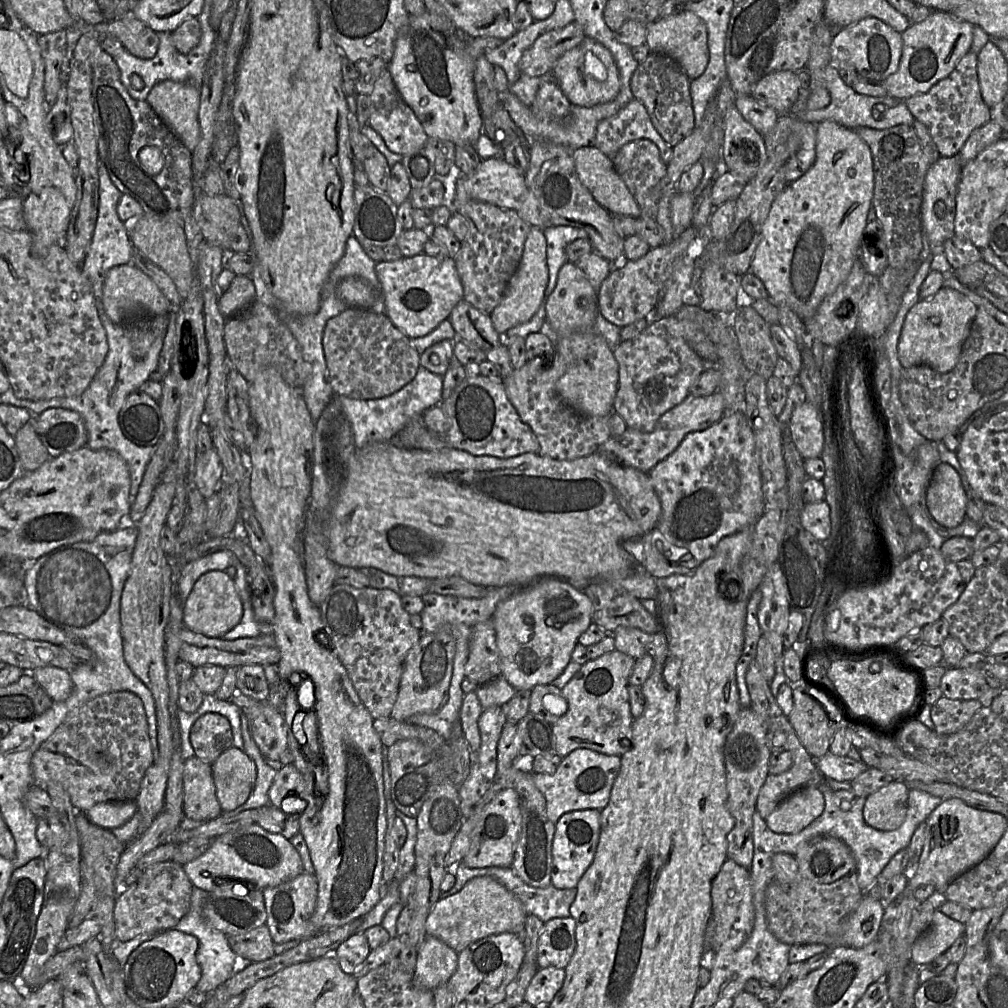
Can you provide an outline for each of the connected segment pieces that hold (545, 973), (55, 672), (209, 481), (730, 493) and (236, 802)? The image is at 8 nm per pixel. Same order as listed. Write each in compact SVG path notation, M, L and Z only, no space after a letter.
M539 968L525 991L524 1001L533 1007L549 1005L562 987L564 979L563 968Z
M45 666L25 672L31 672L34 675L37 682L54 702L66 700L73 690L70 672L65 669Z
M215 448L197 453L195 482L207 500L217 490L224 474L224 467Z
M741 411L725 413L709 428L687 434L668 457L652 468L649 478L661 503L661 516L656 526L642 536L648 560L636 559L636 562L655 579L692 573L712 556L721 539L751 528L765 512L760 457L752 422Z
M231 746L211 766L222 812L242 805L249 797L256 778L253 760L243 750Z

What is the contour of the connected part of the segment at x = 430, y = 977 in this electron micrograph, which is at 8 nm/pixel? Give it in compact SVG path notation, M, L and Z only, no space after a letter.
M427 935L417 950L412 984L419 990L432 990L444 985L457 969L458 953L440 939Z

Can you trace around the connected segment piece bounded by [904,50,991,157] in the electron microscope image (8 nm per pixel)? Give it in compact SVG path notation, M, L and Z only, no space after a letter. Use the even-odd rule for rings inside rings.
M969 50L954 70L927 92L904 100L914 118L923 123L942 157L959 154L970 134L991 120L991 111L984 102L977 76L977 54Z

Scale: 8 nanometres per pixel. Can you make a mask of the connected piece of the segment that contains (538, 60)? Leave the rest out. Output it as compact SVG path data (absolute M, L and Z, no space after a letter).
M574 21L539 35L521 57L521 75L551 76L557 60L565 52L579 45L585 37L583 27Z

